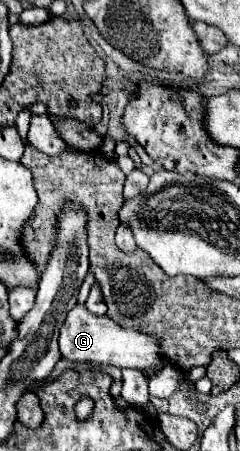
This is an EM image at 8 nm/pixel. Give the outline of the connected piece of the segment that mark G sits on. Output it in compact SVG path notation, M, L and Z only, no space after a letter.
M84 305L74 307L68 315L66 321L60 329L60 355L62 359L68 359L72 363L86 363L90 367L98 365L98 367L134 367L140 371L158 371L162 369L166 363L160 355L160 347L158 347L158 339L154 335L144 335L140 331L132 331L132 329L122 329L118 323L112 323L112 319L104 317L96 317L92 313L88 313L88 309Z

